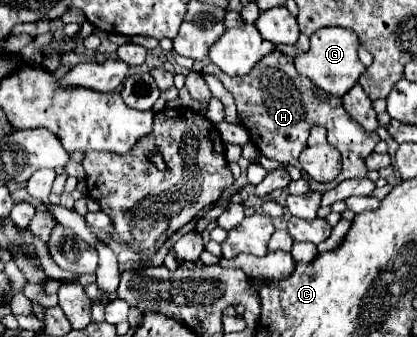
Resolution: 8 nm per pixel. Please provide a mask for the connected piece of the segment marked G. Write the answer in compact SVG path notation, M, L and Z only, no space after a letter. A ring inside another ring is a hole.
M322 27L310 35L310 49L294 59L296 71L308 77L318 89L324 89L330 95L342 97L352 85L358 83L360 75L364 73L364 65L358 59L360 41L358 35L344 27Z

